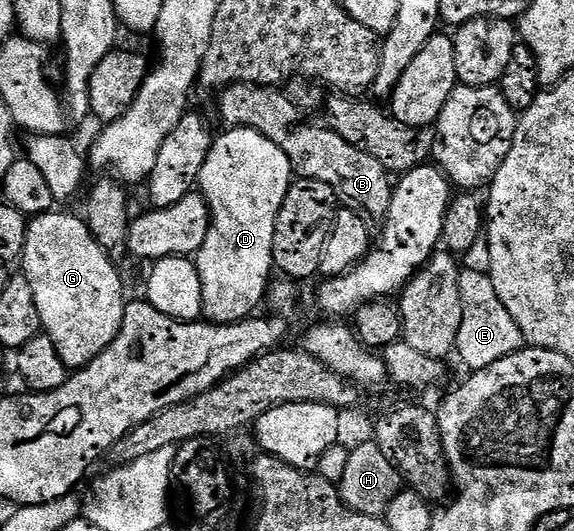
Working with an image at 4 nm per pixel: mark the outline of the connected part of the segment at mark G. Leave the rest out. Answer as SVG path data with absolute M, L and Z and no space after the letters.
M42 212L29 219L20 270L32 284L42 330L56 344L67 371L77 372L116 340L128 298L122 295L115 259L96 244L85 221L79 215L58 213Z

